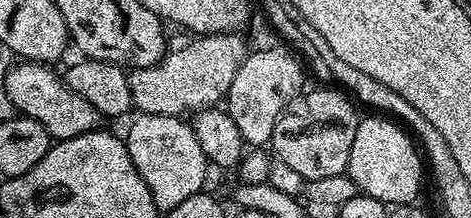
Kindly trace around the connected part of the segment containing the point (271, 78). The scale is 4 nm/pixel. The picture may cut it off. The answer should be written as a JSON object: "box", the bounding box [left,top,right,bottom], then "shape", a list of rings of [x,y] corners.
{"box":[225,45,305,148],"shape":[[[282,45],[279,46],[271,46],[268,50],[252,49],[237,68],[237,76],[233,76],[233,84],[229,84],[229,92],[225,99],[225,111],[237,126],[237,131],[244,143],[251,148],[263,148],[270,143],[277,120],[283,115],[283,111],[288,109],[305,90],[303,70],[299,67],[301,65],[300,59],[290,49],[284,48]]]}

